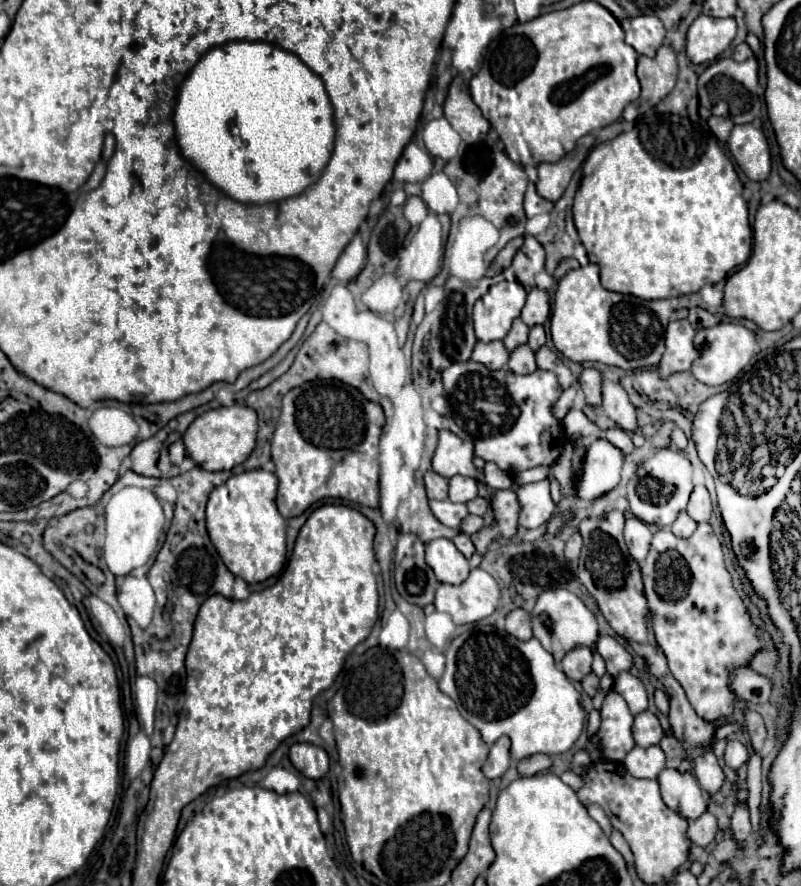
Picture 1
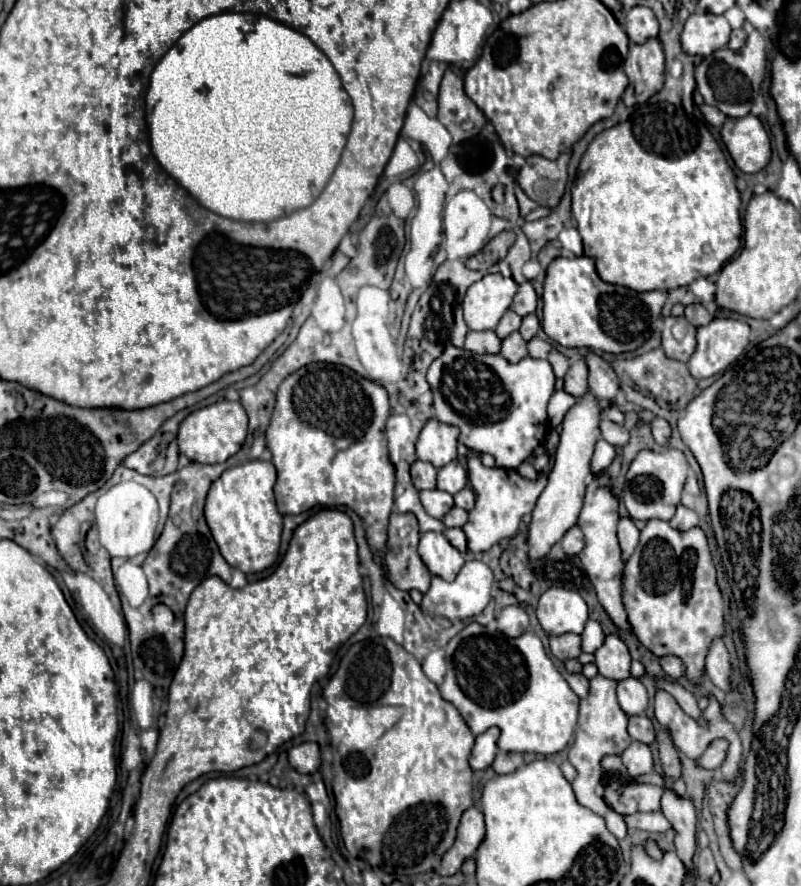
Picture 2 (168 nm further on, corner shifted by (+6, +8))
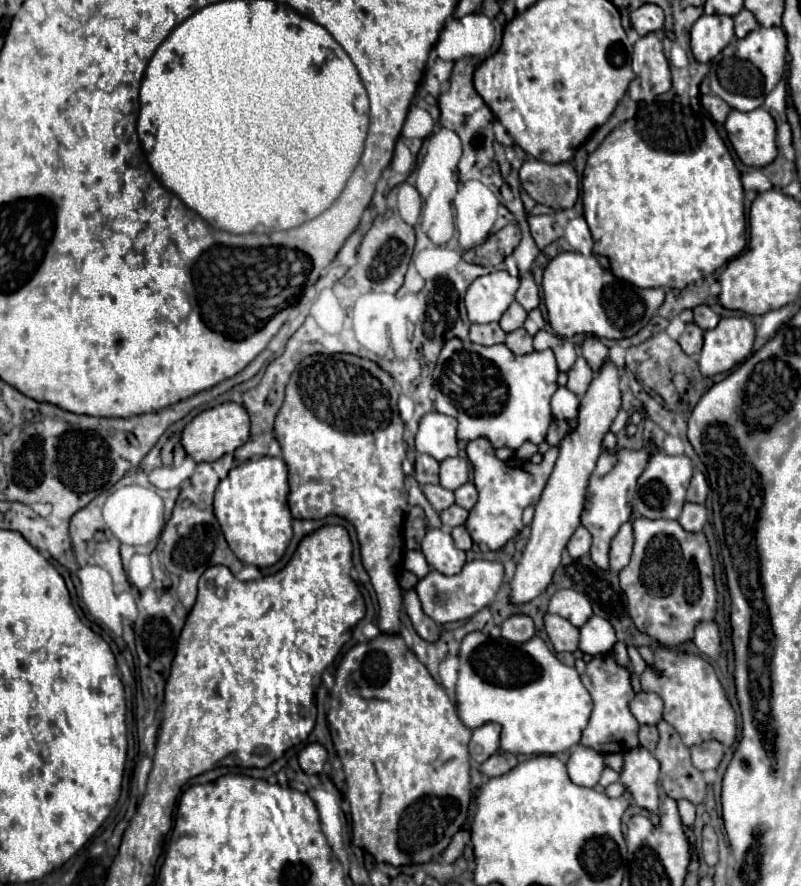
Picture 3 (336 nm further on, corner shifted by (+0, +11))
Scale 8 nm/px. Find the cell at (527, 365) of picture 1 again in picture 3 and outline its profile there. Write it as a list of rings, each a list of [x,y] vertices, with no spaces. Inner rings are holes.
[[[516,328],[512,330],[508,336],[506,336],[506,342],[504,342],[514,354],[530,354],[534,352],[532,348],[532,336],[528,336],[528,332],[524,328]]]

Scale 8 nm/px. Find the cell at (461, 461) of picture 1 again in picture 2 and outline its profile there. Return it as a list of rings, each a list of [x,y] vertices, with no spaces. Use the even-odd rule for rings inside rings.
[[[430,419],[418,441],[416,441],[416,455],[420,461],[432,463],[436,469],[444,467],[446,463],[454,461],[458,457],[456,445],[458,445],[460,431],[452,425],[440,423],[438,419]]]

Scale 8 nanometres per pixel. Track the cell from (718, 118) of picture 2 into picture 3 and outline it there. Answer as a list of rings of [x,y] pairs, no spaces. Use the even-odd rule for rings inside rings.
[[[714,94],[702,96],[702,106],[710,112],[710,116],[712,116],[716,122],[724,122],[726,116],[728,116],[728,112],[732,110],[732,108],[728,108],[728,104],[724,104],[724,100],[720,100],[720,98],[714,96]]]

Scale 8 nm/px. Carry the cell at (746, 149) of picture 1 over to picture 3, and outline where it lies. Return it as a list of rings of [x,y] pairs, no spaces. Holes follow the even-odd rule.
[[[764,108],[752,112],[732,110],[724,128],[738,158],[746,166],[762,168],[776,158],[776,126],[774,118]]]

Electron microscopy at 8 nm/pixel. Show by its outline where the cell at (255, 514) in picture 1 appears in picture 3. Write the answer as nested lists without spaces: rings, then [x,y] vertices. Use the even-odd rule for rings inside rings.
[[[264,456],[230,470],[216,488],[214,512],[230,550],[242,564],[268,568],[276,564],[292,538],[292,514],[288,508],[288,468],[282,458]]]

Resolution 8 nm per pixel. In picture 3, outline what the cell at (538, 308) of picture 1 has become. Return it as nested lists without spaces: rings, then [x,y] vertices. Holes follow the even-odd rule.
[[[528,272],[528,276],[520,278],[520,288],[516,292],[516,302],[524,308],[524,310],[534,310],[540,304],[540,296],[538,296],[538,286],[532,278],[532,274]]]

